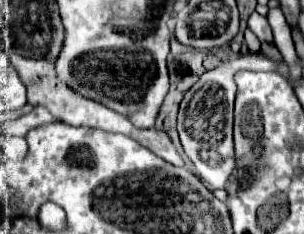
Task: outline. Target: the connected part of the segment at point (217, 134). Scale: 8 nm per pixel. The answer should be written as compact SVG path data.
M263 54L237 56L213 70L207 70L183 96L179 108L177 130L185 154L193 160L201 178L209 184L211 190L225 188L227 178L235 170L235 152L233 152L233 100L235 100L235 80L233 76L239 70L275 70L287 78L287 64L273 64Z

